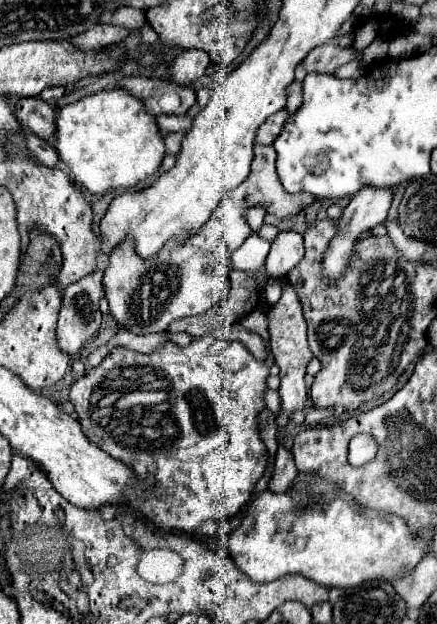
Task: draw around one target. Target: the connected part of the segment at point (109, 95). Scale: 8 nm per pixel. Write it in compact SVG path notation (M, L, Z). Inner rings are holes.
M103 89L63 107L55 119L55 151L75 187L89 193L107 193L117 187L133 187L151 177L165 155L159 127L139 99L127 91Z

